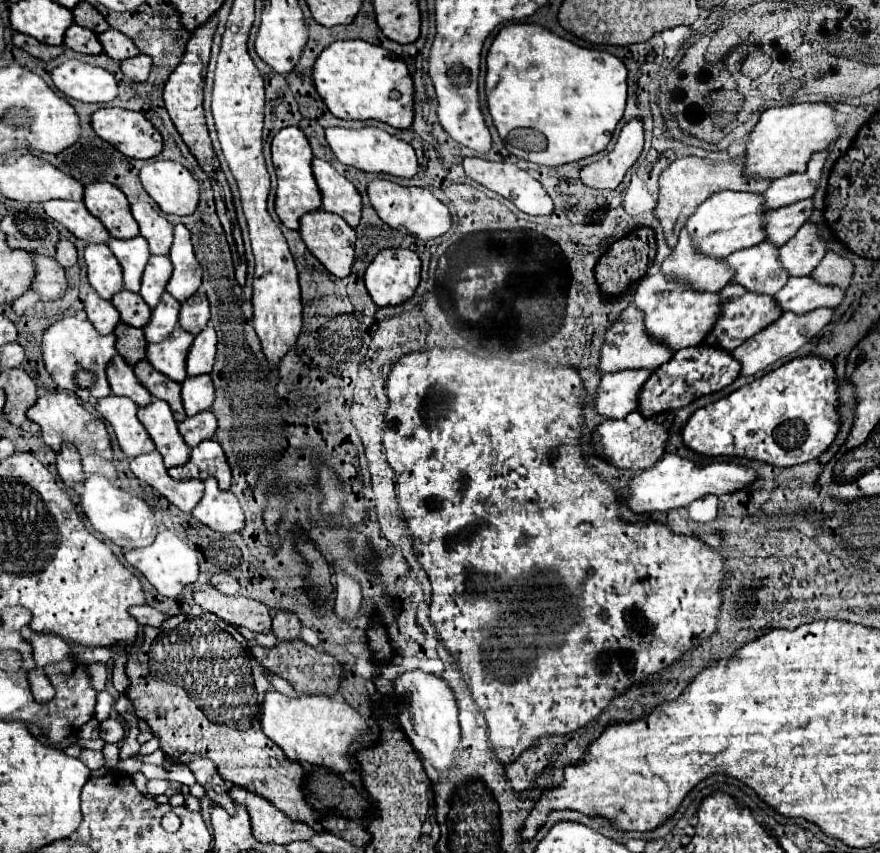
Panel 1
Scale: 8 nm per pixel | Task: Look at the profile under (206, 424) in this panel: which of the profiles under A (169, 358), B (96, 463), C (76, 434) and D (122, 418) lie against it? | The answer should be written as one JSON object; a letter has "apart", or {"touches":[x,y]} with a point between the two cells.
{"A":"apart","B":"apart","C":"apart","D":"apart"}

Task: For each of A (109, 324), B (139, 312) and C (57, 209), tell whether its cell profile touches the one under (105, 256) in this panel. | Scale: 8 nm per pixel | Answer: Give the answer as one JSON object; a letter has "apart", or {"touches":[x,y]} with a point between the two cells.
{"A":{"touches":[101,296]},"B":{"touches":[117,293]},"C":{"touches":[97,242]}}

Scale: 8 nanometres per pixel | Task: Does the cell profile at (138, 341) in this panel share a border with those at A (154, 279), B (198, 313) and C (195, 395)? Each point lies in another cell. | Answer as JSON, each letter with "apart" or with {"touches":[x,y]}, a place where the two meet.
{"A":"apart","B":"apart","C":"apart"}

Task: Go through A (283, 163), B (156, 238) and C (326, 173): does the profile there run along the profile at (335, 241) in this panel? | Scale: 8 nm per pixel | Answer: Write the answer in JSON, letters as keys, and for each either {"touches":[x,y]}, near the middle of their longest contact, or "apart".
{"A":{"touches":[303,215]},"B":"apart","C":{"touches":[339,217]}}

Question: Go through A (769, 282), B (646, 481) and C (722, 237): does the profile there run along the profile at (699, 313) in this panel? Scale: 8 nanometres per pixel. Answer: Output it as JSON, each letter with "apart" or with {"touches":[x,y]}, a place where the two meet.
{"A":"apart","B":"apart","C":"apart"}

